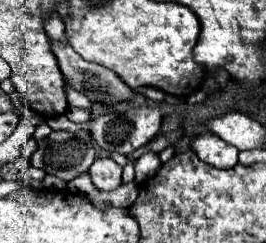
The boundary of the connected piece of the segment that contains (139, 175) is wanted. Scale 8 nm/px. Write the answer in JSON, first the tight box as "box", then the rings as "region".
{"box":[134,152,162,184],"region":[[[146,152],[142,154],[136,162],[134,162],[134,170],[136,170],[136,184],[142,184],[146,182],[146,178],[152,178],[158,170],[160,170],[162,162],[158,160],[158,154],[156,152]]]}

